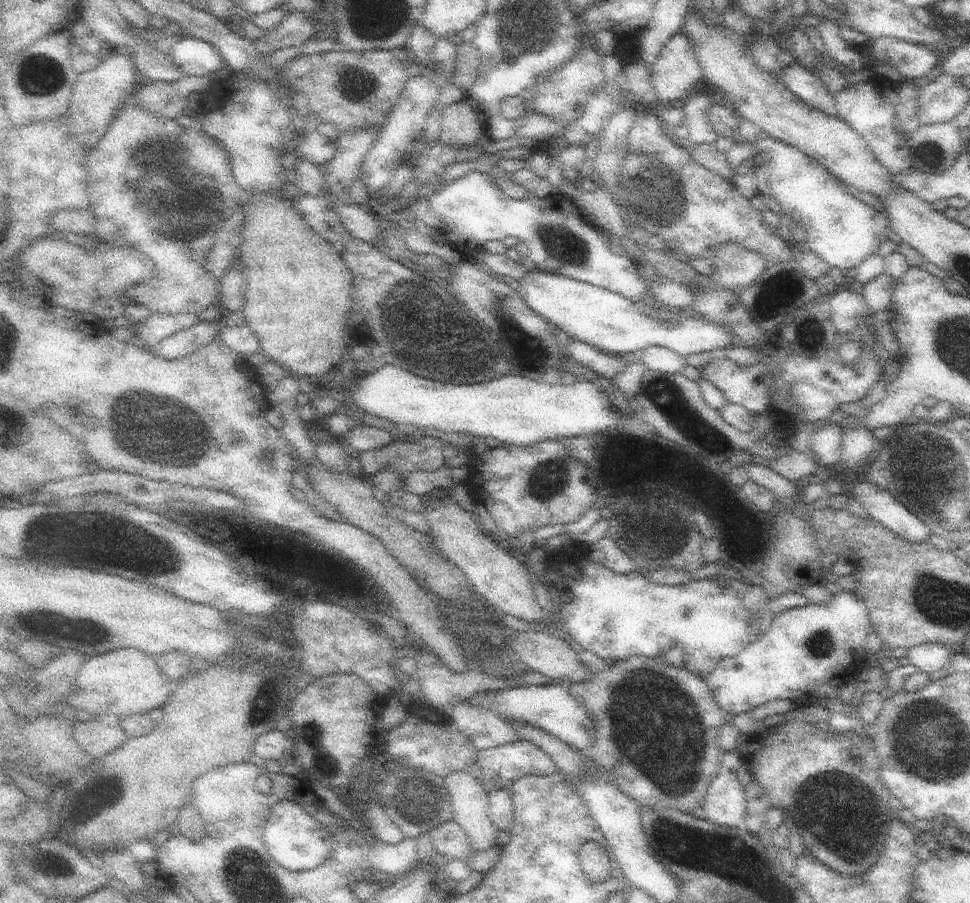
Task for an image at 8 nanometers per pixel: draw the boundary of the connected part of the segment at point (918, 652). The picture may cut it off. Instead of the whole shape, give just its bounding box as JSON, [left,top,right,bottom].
[905,643,952,675]

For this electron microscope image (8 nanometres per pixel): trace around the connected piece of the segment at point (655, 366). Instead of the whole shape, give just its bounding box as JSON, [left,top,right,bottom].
[638,344,688,374]

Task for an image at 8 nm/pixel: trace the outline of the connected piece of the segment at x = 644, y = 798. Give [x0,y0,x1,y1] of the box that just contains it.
[566,656,725,816]

